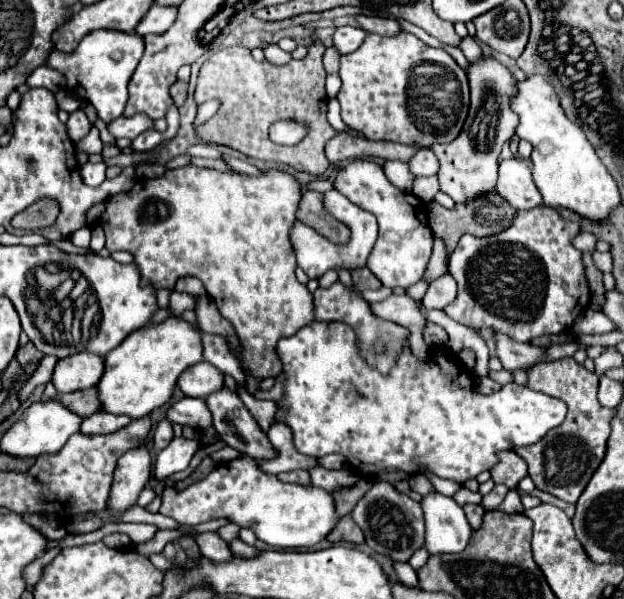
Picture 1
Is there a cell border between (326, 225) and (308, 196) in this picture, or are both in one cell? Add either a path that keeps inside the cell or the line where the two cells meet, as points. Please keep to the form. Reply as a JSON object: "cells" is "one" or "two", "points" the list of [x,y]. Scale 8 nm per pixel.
{"cells":"one","points":[[317,211]]}

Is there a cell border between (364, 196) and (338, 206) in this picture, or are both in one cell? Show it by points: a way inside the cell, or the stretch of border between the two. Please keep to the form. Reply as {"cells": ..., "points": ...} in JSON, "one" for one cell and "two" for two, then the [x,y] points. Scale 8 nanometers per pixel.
{"cells":"two","points":[[334,190],[339,191],[349,201],[358,205],[361,209],[371,212],[377,218],[378,237],[371,254],[368,256],[366,266]]}

